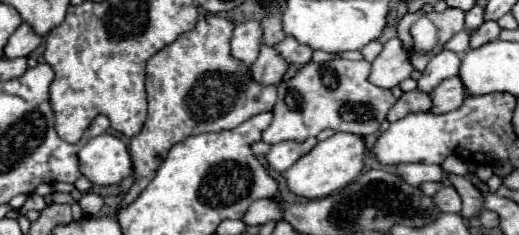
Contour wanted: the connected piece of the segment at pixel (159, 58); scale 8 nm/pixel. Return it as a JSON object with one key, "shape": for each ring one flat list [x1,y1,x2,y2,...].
{"shape":[[199,16,191,32,181,34,175,42,149,58,145,82,149,112,141,132,133,136,129,144,135,166,135,182,117,206,113,218,117,218,117,212,129,206,129,202,135,202,141,190,145,190,161,162,167,158,171,146,195,134,231,130,255,114,269,112,273,108,277,88,253,82,245,62,237,62,237,58,233,58,229,46,233,30,235,24,223,16]]}

